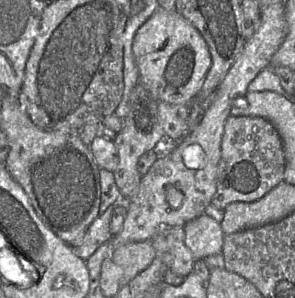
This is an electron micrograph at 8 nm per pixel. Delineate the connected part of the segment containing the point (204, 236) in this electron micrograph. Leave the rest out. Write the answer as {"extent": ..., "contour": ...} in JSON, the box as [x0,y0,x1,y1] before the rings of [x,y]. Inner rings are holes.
{"extent":[184,214,225,259],"contour":[[[201,214],[188,221],[184,226],[185,244],[195,259],[204,259],[222,254],[225,234],[221,224],[212,217]]]}

